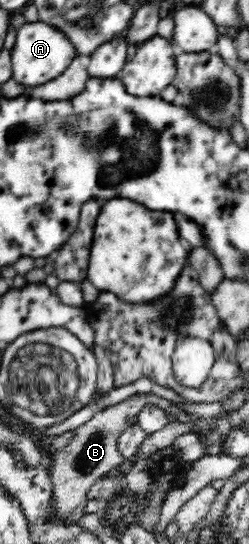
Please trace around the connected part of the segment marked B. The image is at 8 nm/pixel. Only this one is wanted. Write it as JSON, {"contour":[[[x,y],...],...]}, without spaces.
{"contour":[[[151,393],[150,396],[133,396],[117,403],[105,410],[97,413],[91,421],[77,428],[77,437],[73,437],[65,447],[56,451],[52,464],[49,467],[49,478],[51,478],[51,505],[47,519],[43,522],[59,522],[59,524],[77,524],[85,514],[84,509],[89,500],[88,493],[91,487],[99,478],[103,478],[111,473],[117,466],[125,461],[117,452],[118,438],[126,429],[127,417],[135,417],[143,409],[145,403],[151,403],[161,407],[169,417],[175,416],[175,422],[187,423],[192,418],[187,412],[174,405],[171,400],[162,398]]]}

